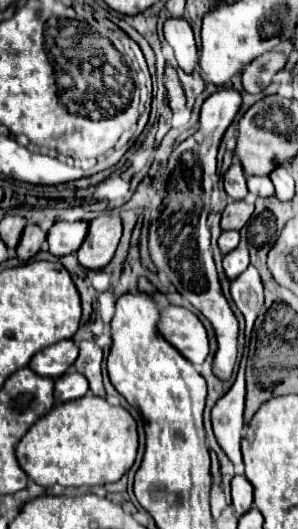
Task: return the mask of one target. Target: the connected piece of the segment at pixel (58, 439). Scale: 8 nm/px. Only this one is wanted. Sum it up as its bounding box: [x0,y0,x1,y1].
[17,396,137,486]

